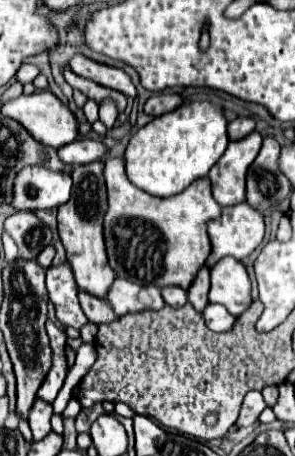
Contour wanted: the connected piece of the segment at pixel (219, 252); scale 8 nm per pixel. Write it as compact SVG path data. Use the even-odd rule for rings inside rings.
M242 202L222 208L220 218L210 220L206 230L212 242L212 252L206 264L212 268L224 256L242 260L252 254L264 238L264 218L258 210Z

